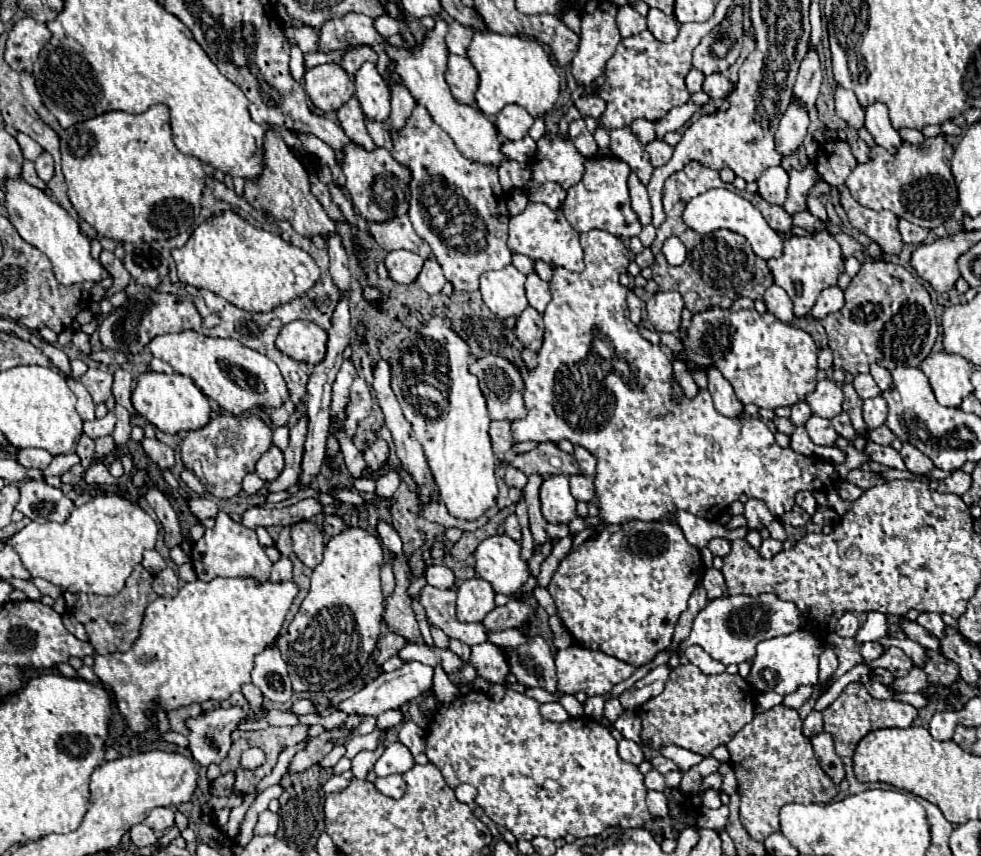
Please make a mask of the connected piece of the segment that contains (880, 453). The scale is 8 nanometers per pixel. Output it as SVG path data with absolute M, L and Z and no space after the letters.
M868 440L866 452L868 452L868 456L870 456L872 462L880 462L880 464L884 464L884 466L888 466L888 468L906 470L902 456L900 456L894 448L890 448L890 446L878 446L878 444L874 444L874 442Z

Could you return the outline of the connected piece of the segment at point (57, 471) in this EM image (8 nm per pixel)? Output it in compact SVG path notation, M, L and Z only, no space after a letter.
M64 454L64 456L56 456L50 466L46 466L42 470L44 476L62 476L66 470L70 470L74 464L78 464L80 458L76 454Z

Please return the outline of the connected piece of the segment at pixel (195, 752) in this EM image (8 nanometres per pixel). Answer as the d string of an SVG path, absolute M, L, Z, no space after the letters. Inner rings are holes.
M230 706L208 710L196 718L188 718L186 720L186 728L190 730L188 748L194 760L200 766L210 766L212 762L220 764L226 752L230 750L230 734L246 718L262 720L266 718L266 712L256 714L254 710L244 712L240 706Z

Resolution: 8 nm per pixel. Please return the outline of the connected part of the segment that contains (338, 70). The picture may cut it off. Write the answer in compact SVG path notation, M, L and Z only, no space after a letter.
M336 62L306 70L304 82L306 82L306 92L316 104L316 108L324 112L338 110L356 92L352 76Z

